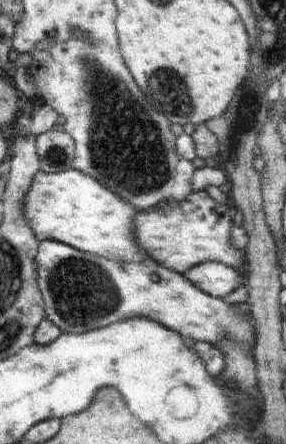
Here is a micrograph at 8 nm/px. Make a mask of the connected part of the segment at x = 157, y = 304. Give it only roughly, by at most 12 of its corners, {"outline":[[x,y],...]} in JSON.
{"outline":[[43,240],[46,318],[82,334],[147,318],[254,347],[253,319],[151,258]]}

